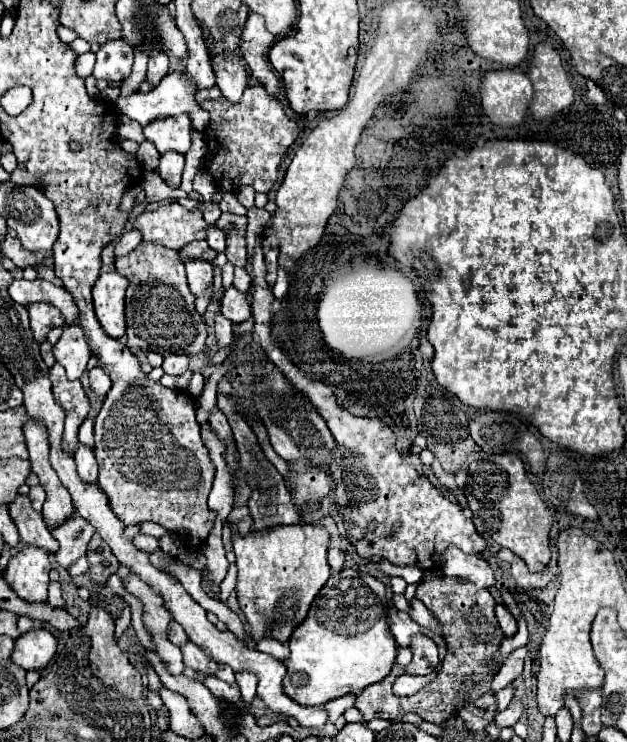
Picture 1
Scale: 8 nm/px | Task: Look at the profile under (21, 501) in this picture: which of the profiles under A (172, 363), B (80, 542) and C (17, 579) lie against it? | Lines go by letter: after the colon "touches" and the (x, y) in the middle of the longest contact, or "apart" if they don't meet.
A: apart
B: touches (56, 541)
C: touches (40, 547)

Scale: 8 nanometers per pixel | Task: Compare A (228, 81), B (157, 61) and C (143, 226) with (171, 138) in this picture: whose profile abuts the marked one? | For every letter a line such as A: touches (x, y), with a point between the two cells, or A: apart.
A: apart
B: apart
C: apart

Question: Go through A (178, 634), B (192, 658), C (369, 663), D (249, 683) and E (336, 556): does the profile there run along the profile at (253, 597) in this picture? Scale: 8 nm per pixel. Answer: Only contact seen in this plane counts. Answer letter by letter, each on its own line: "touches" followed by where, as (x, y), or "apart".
A: apart
B: apart
C: touches (309, 609)
D: apart
E: touches (327, 560)

